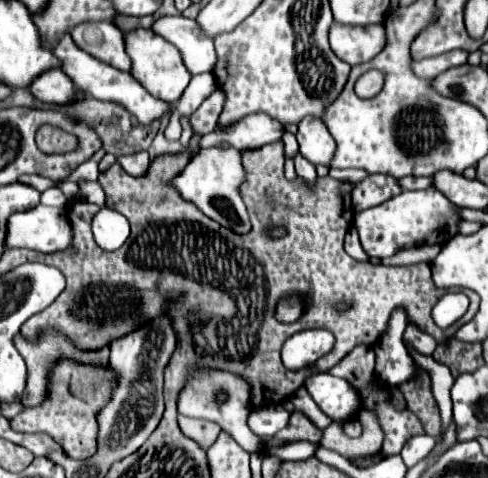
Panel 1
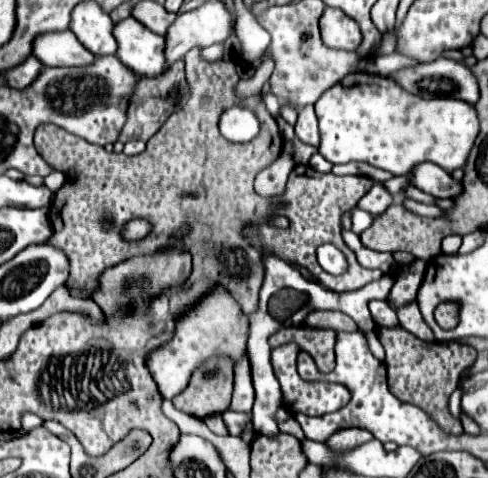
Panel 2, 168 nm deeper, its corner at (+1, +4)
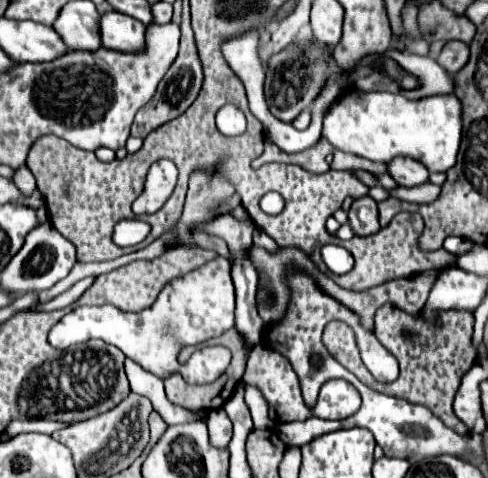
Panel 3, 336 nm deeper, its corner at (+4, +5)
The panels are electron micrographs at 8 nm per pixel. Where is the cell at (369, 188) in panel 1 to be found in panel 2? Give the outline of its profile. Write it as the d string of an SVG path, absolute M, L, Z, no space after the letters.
M375 182L375 184L371 186L371 190L359 200L357 206L359 206L361 210L371 212L373 216L379 216L379 214L383 214L391 204L393 204L391 192L389 192L381 182Z

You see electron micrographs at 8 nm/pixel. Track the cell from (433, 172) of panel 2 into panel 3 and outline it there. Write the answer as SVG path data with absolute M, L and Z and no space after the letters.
M410 157L392 159L392 163L388 163L388 175L402 187L414 187L428 181L426 167Z

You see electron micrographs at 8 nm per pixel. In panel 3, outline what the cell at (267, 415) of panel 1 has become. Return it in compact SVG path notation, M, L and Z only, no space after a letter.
M224 409L210 411L208 433L210 433L210 443L214 443L214 447L218 447L218 449L228 447L228 443L232 439L232 421L228 419Z

